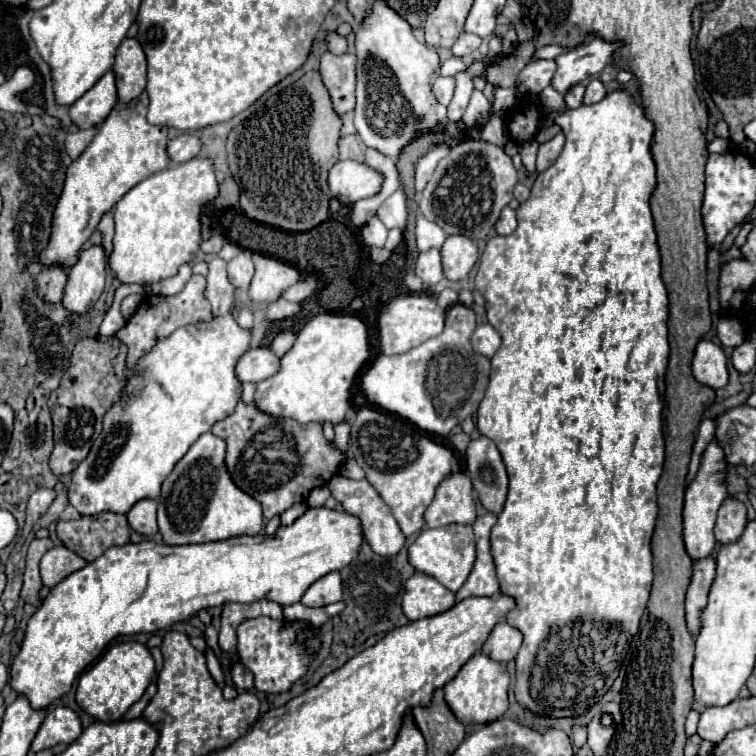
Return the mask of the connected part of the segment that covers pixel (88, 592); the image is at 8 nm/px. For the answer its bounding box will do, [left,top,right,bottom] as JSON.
[11,507,363,709]

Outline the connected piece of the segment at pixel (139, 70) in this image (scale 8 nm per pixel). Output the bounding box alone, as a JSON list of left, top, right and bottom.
[113,39,147,103]

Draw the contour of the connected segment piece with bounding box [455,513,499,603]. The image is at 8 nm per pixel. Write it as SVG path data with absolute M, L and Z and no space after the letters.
M487 513L483 517L477 517L473 525L473 533L477 539L477 559L471 575L467 577L463 587L455 593L457 603L461 603L467 597L495 597L499 593L499 581L495 575L495 563L489 547L489 533L495 521L497 521L497 515Z

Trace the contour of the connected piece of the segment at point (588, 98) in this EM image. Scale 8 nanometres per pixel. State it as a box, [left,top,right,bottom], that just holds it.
[583,79,605,105]

